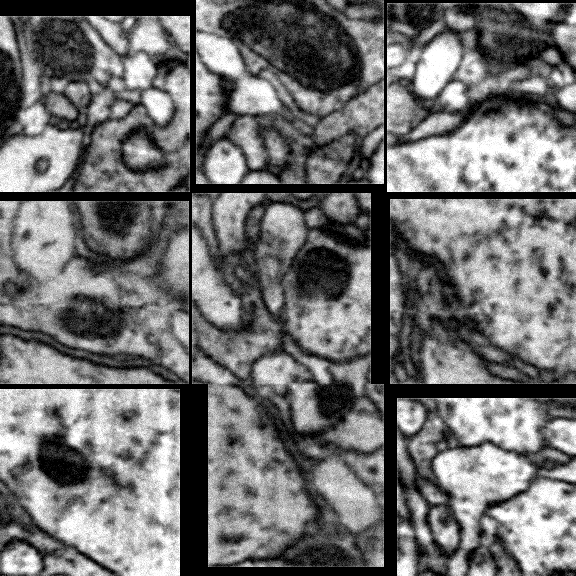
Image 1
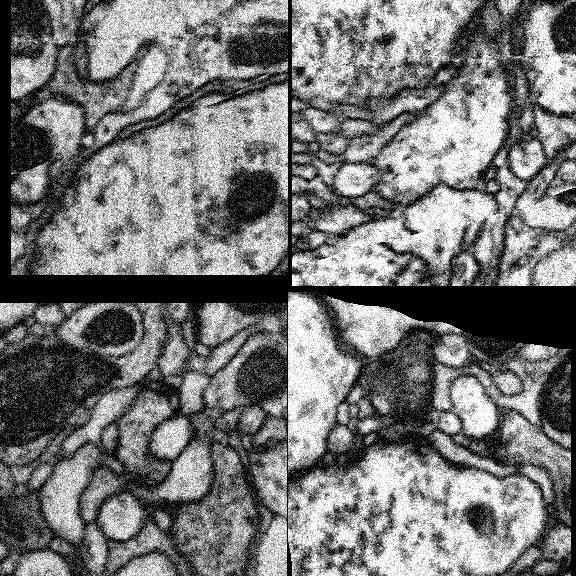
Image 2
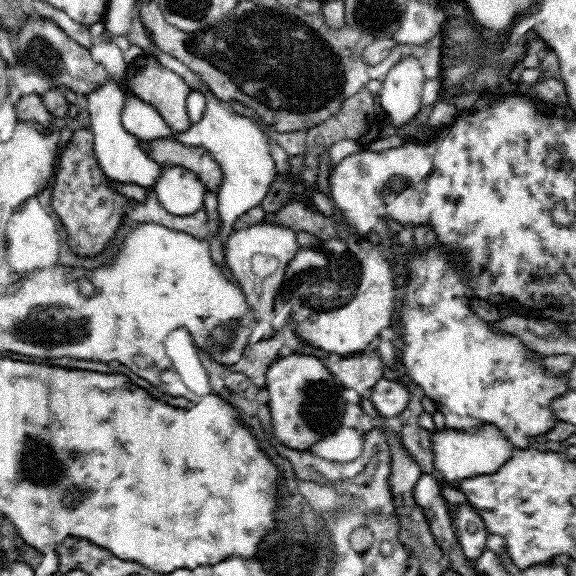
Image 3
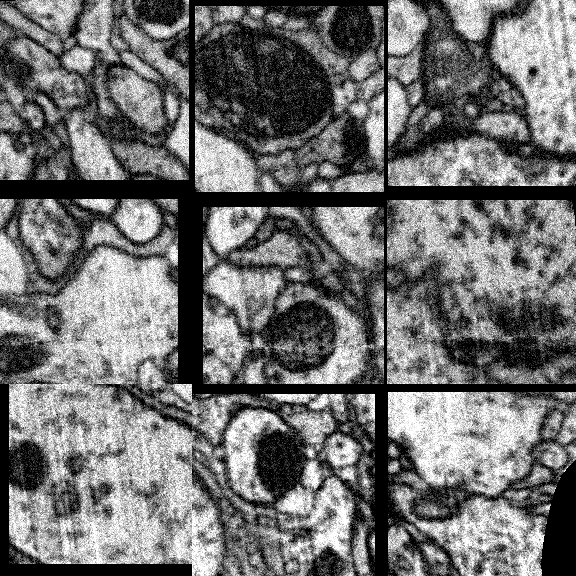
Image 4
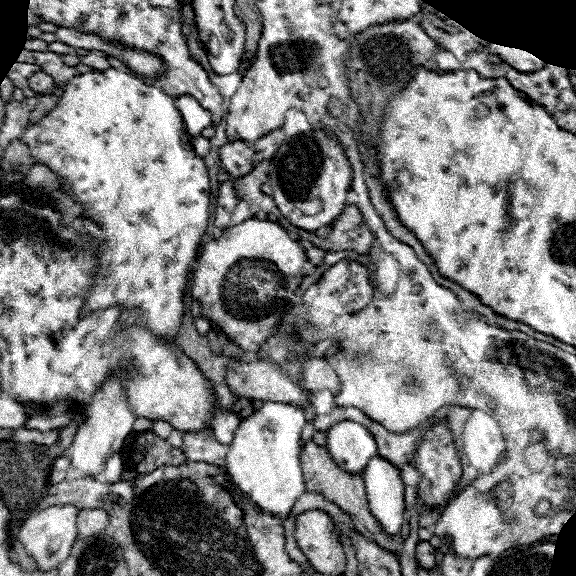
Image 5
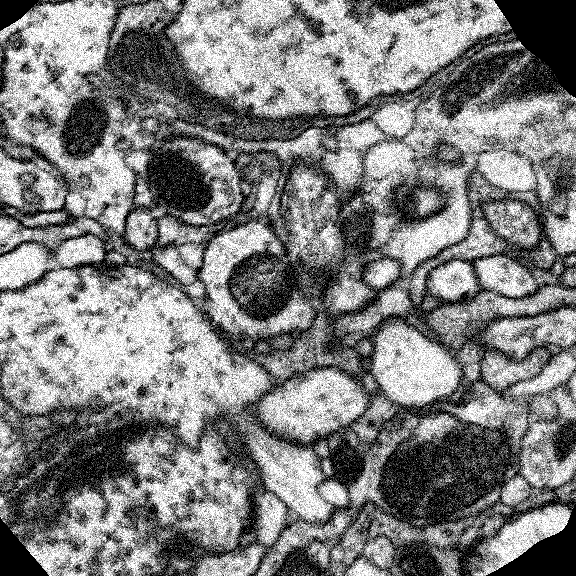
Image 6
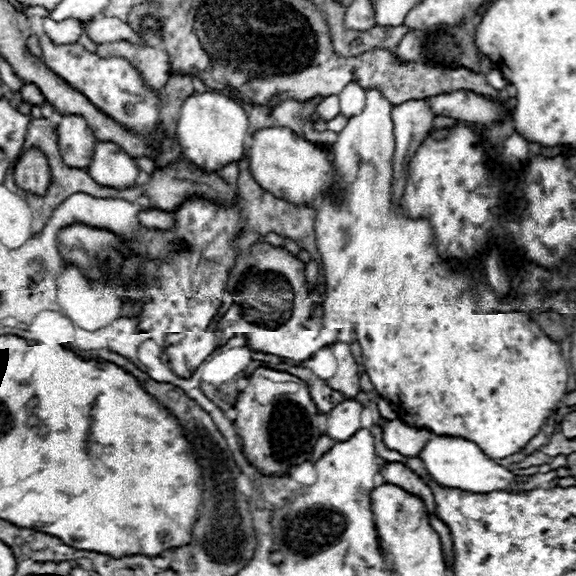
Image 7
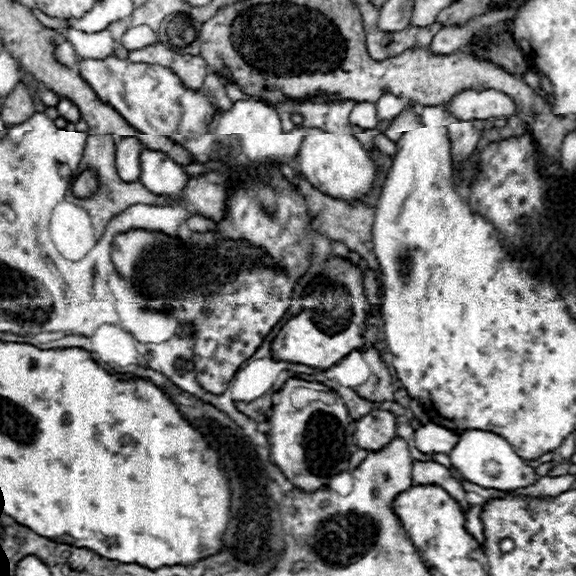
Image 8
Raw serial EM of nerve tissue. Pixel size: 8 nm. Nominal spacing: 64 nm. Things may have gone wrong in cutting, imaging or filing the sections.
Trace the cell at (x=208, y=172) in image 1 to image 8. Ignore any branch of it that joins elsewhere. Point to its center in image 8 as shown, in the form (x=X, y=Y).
(x=162, y=175)

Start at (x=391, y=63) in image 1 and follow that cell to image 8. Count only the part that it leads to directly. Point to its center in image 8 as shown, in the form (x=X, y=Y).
(x=396, y=15)

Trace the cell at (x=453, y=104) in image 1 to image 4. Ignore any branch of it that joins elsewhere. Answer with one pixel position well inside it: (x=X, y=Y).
(x=415, y=92)

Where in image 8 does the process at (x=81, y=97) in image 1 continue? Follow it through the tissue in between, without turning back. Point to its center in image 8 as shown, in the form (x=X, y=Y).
(x=67, y=109)

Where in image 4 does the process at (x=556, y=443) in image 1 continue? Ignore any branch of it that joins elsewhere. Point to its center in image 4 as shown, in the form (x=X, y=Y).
(x=551, y=455)

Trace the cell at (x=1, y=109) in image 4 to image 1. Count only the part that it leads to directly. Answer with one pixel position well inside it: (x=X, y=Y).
(x=58, y=105)

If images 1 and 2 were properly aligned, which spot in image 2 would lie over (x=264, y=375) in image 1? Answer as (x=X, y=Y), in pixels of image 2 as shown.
(x=72, y=114)

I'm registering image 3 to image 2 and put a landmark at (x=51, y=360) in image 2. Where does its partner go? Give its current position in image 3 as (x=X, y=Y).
(x=251, y=30)

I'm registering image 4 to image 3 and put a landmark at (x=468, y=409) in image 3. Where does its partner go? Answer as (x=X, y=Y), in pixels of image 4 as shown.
(x=436, y=454)

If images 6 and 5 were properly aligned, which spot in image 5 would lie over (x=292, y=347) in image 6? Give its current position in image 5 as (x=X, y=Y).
(x=218, y=344)

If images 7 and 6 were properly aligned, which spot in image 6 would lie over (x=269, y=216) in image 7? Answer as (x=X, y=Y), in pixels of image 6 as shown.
(x=311, y=347)

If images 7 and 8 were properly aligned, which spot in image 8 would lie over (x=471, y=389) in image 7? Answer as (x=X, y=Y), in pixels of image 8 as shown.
(x=504, y=390)

